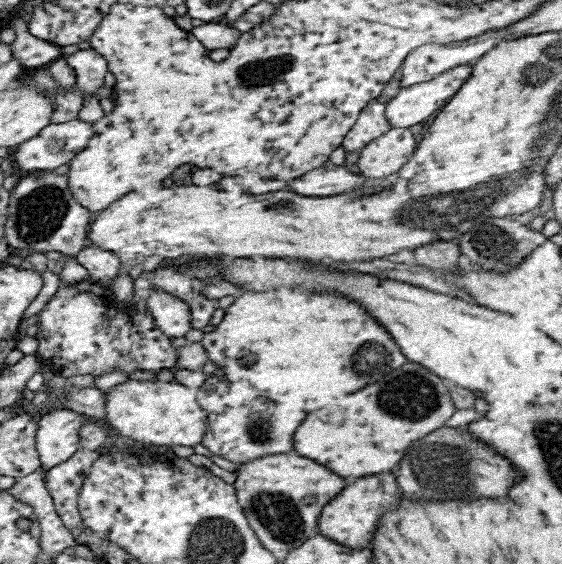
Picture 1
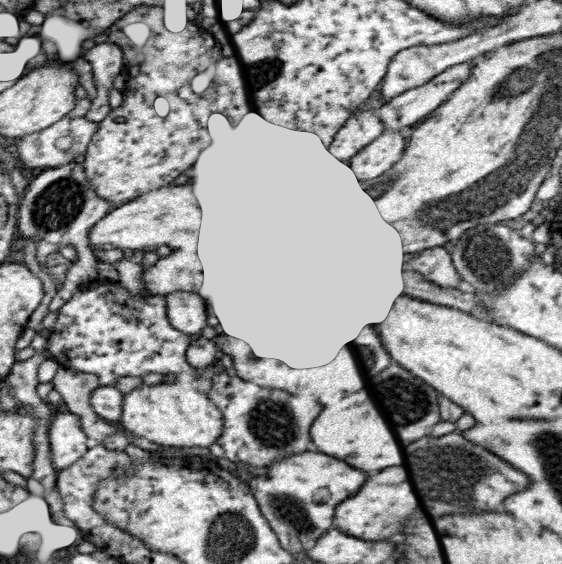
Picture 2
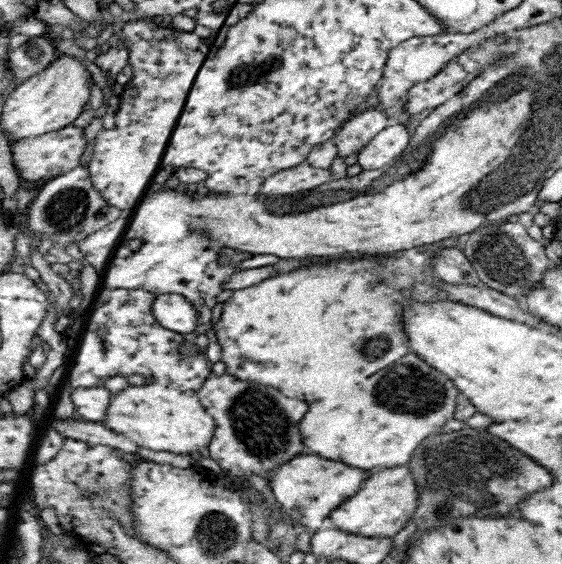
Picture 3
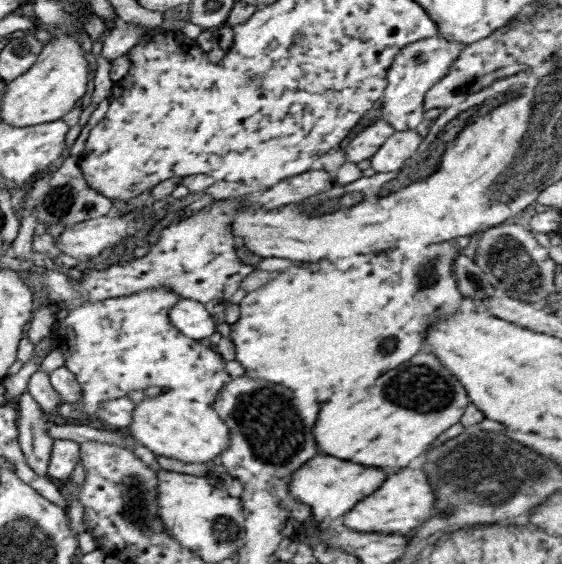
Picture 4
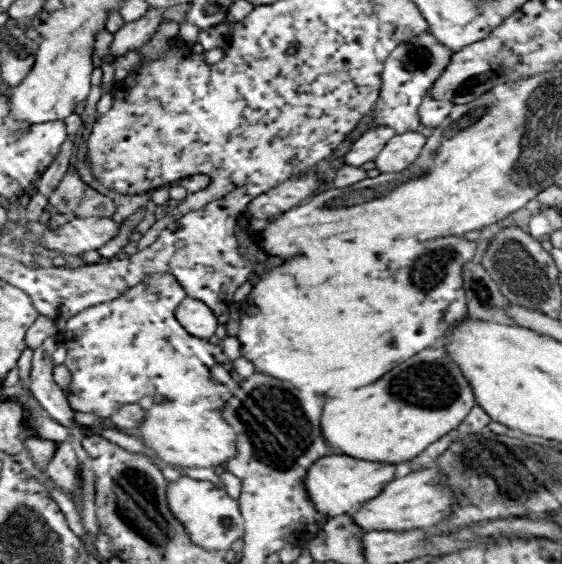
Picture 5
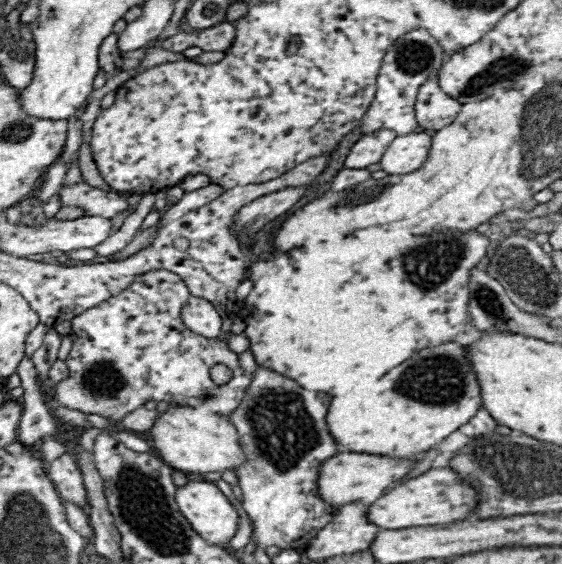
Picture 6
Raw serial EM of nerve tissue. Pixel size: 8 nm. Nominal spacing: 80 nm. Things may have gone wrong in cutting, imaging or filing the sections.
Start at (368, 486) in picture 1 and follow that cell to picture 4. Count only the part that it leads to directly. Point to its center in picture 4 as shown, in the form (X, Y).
(406, 502)

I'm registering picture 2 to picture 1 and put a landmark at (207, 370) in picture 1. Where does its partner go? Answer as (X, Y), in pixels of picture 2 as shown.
(213, 368)

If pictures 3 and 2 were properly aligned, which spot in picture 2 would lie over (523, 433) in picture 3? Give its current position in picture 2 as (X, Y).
(513, 438)

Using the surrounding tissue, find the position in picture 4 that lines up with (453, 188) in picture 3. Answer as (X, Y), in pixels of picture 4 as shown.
(458, 190)

